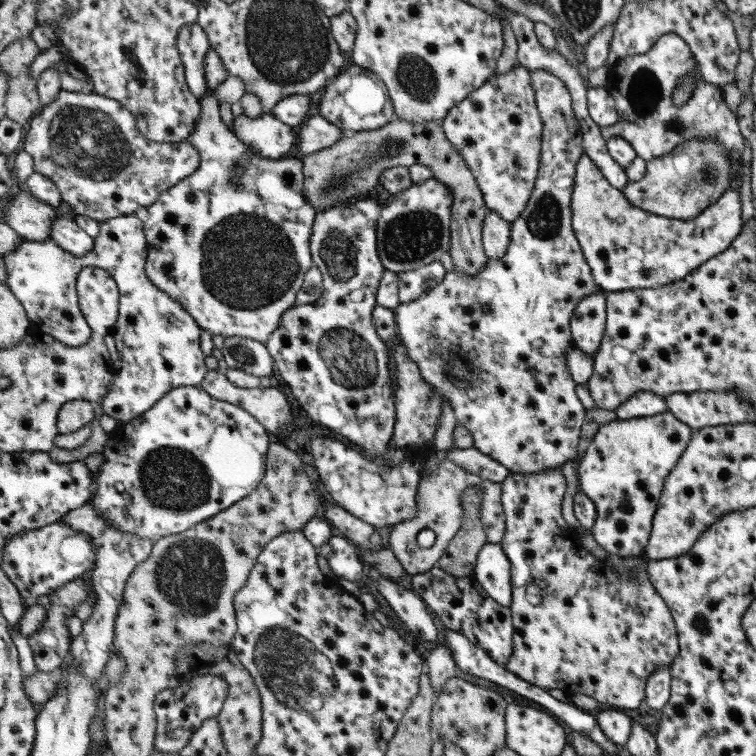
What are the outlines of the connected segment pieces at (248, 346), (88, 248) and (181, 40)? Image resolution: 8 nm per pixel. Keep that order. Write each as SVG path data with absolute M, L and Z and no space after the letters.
M227 338L221 351L231 370L245 371L264 381L276 367L276 361L267 344L251 338Z
M59 215L55 224L51 239L64 250L82 257L94 250L94 239L83 231L75 220L67 219Z
M189 23L181 28L177 36L181 58L184 61L186 80L198 97L203 97L209 90L206 75L206 58L212 49L208 34L197 23Z

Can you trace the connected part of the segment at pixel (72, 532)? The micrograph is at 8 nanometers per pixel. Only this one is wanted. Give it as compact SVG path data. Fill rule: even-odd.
M64 518L38 530L20 532L6 544L2 569L20 590L25 610L37 605L41 596L75 580L96 564L96 545L88 532L70 528Z

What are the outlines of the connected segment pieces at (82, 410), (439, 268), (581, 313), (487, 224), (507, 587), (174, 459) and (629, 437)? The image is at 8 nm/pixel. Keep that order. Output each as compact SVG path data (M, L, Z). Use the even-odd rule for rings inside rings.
M87 399L72 400L71 403L64 404L57 420L58 433L71 434L89 425L95 420L95 408L96 405Z
M438 261L418 270L398 274L401 304L420 299L433 287L443 282L447 274L447 268Z
M600 290L582 300L572 318L573 344L595 356L600 350L608 324L608 295Z
M489 212L484 222L484 249L488 258L503 259L512 244L512 224L495 214Z
M487 543L478 556L476 579L499 604L510 606L513 602L512 562L501 543Z
M202 385L173 389L151 411L145 412L144 415L138 416L131 422L121 424L117 430L109 434L108 444L105 448L107 460L100 468L100 472L95 472L99 475L99 494L91 503L100 514L104 514L108 518L109 525L120 528L122 532L130 532L130 534L149 538L155 543L166 536L188 531L194 528L196 524L212 519L219 512L231 508L235 503L239 503L240 500L258 490L260 482L265 479L268 472L268 450L272 443L269 435L270 433L265 425L261 424L260 420L257 420L257 417L253 416L253 413L250 413L248 409L211 396Z
M666 410L629 420L618 418L600 426L577 472L581 490L595 502L598 510L592 533L611 555L646 554L663 481L677 464L693 430Z

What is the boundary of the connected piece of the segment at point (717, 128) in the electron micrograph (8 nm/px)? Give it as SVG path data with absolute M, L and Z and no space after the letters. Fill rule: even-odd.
M672 32L660 36L655 46L645 54L628 56L619 64L610 67L608 91L615 97L618 113L623 118L623 128L603 127L607 138L623 137L636 148L639 158L647 162L664 154L675 151L689 139L712 138L722 144L728 154L743 152L743 137L737 127L736 115L729 111L721 96L720 86L705 81L697 81L690 97L677 107L673 104L672 94L680 86L681 78L686 78L696 67L691 49Z

